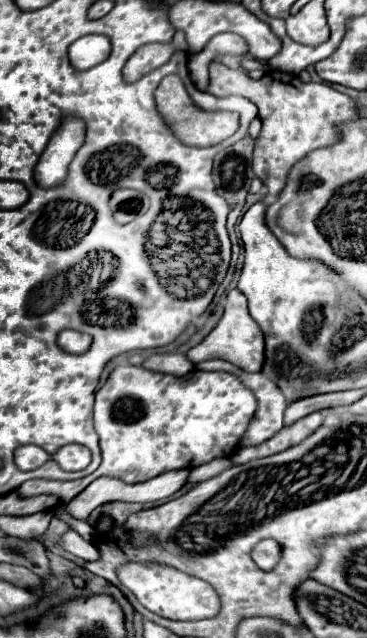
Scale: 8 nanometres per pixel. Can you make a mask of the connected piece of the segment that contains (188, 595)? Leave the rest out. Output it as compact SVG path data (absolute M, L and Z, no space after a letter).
M124 564L118 570L118 580L134 592L140 604L156 606L156 614L164 618L214 618L220 612L220 598L208 582L188 576L180 570L162 564Z

